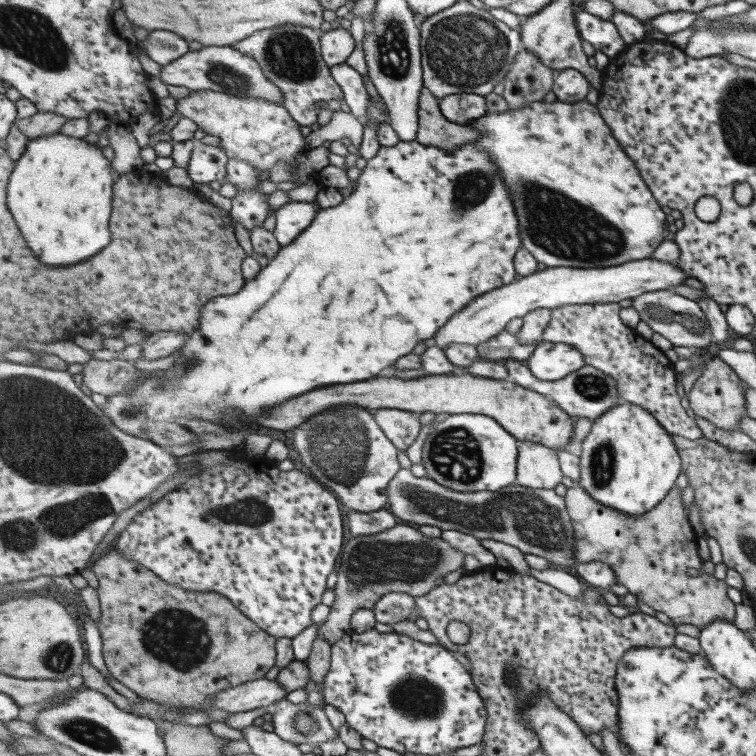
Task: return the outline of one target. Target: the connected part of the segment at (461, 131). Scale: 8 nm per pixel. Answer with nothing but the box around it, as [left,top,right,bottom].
[416,86,482,151]

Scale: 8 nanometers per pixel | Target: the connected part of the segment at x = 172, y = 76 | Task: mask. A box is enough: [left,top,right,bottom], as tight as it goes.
[159,46,285,105]

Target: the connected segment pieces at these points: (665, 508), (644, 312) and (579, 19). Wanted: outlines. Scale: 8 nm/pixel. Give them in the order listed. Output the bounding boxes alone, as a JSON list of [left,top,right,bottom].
[[565,484,733,630],[632,290,716,348],[575,9,630,60]]

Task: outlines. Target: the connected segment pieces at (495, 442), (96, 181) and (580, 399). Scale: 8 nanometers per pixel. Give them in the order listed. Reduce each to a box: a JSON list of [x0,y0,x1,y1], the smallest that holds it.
[[422,414,520,493],[9,134,113,267],[504,359,622,422]]

